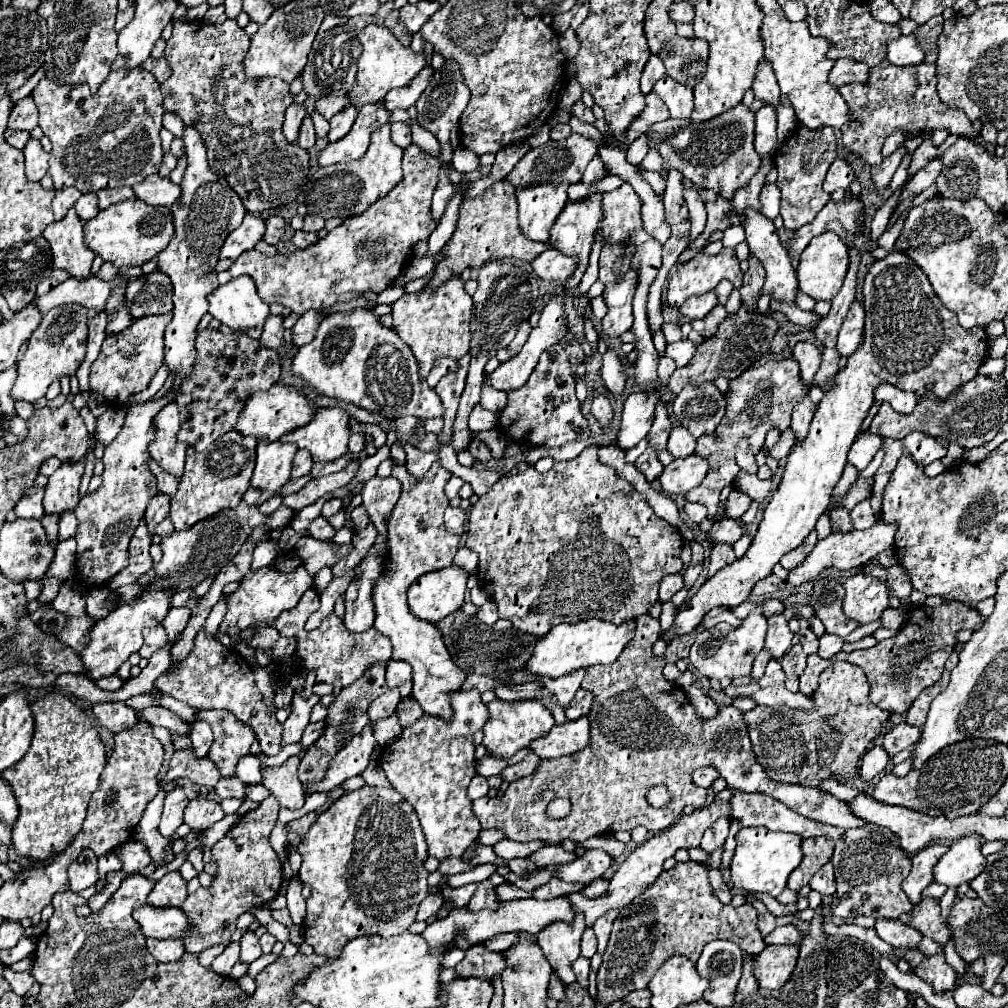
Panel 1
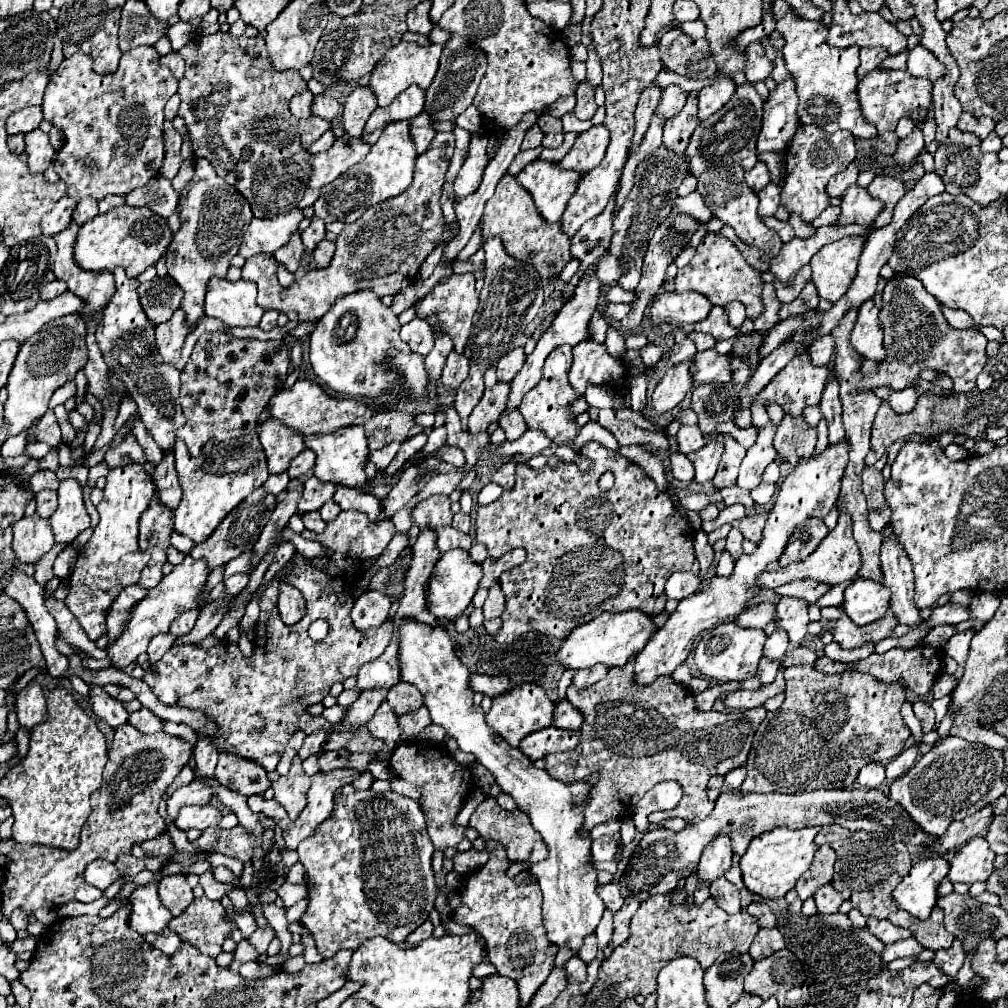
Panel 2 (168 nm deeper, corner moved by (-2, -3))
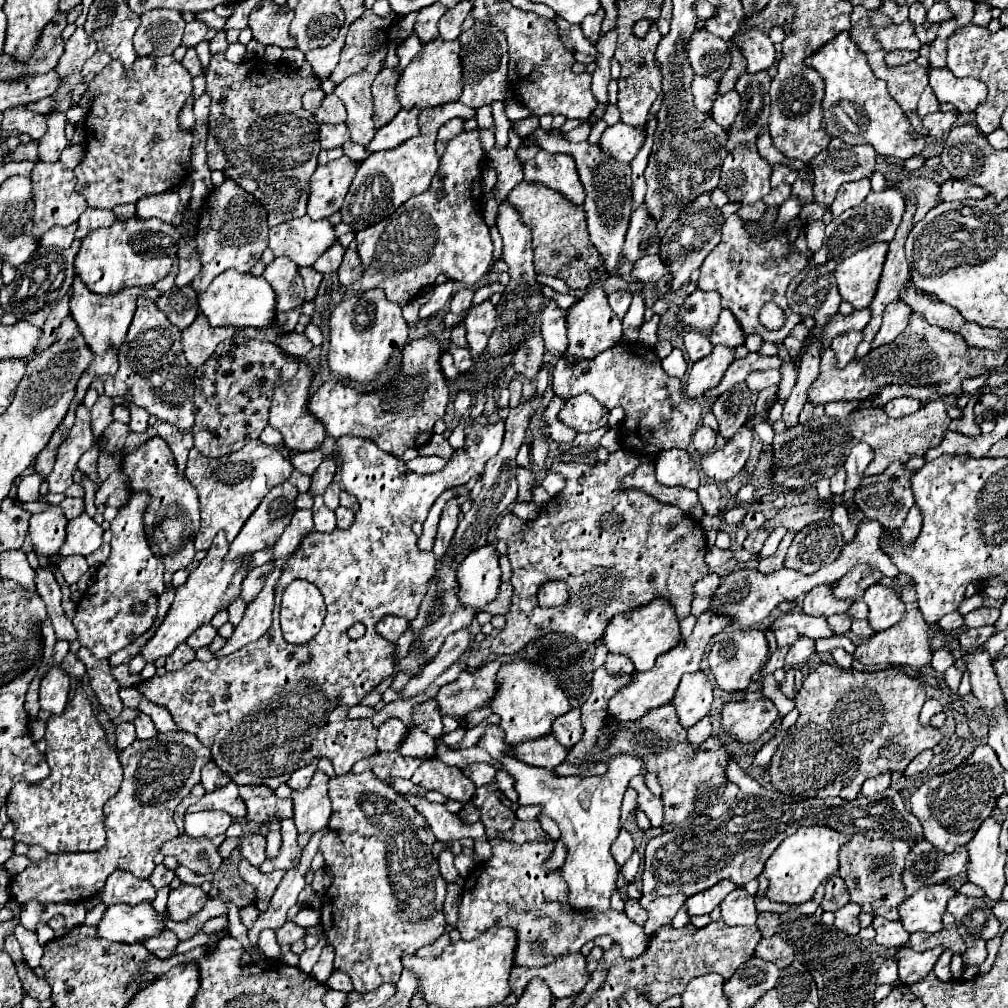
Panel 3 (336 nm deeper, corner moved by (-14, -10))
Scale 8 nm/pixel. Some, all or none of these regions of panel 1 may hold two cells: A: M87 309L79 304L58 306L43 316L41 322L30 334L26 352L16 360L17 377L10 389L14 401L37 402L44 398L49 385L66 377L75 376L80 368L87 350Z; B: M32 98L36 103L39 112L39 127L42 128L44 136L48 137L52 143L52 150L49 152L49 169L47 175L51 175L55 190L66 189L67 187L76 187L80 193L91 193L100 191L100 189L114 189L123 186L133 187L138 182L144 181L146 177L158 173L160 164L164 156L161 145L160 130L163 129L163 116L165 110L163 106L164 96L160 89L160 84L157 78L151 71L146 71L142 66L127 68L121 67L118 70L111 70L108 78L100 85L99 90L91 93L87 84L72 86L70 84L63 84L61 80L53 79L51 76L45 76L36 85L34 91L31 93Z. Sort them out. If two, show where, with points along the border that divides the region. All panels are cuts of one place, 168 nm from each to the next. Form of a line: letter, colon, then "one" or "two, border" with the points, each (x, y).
A: one
B: one

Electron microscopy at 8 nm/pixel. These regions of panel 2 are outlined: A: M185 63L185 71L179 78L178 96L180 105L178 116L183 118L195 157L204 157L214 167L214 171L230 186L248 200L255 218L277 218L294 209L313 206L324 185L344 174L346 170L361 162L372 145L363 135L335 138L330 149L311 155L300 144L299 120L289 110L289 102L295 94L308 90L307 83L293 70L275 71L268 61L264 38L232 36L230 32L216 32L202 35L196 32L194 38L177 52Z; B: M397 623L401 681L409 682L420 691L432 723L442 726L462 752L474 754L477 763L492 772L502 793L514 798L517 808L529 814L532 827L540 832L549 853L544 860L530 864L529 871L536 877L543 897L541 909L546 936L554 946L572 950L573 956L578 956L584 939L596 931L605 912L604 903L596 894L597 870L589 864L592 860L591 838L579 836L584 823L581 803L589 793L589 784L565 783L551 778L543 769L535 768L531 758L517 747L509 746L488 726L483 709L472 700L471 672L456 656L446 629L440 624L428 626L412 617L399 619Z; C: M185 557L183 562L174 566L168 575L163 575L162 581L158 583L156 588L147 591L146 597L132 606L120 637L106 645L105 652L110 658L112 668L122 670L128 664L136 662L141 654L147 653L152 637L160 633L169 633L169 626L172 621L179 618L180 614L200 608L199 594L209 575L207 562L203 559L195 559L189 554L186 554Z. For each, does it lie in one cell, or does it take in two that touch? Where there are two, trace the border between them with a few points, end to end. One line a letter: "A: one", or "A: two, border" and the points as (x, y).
A: two, border (311, 155), (311, 172), (303, 195), (297, 202), (298, 208)
B: one
C: one

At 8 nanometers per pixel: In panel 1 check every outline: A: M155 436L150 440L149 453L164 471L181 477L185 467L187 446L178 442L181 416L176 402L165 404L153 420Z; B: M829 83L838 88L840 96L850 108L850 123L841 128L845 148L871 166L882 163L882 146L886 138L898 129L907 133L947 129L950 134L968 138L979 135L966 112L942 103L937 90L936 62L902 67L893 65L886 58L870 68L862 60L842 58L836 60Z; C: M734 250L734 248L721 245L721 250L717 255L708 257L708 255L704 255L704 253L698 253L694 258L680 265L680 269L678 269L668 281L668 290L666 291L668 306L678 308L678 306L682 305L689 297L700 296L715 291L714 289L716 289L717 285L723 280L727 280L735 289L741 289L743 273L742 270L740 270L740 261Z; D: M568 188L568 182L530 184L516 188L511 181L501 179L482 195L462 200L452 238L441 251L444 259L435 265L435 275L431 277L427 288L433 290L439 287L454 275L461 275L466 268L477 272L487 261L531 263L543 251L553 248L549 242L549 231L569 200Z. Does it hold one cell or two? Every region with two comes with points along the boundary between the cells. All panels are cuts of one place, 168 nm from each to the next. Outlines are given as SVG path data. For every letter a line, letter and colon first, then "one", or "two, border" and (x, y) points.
A: one
B: two, border (871, 68), (864, 82), (848, 82), (838, 88)
C: one
D: two, border (517, 188), (515, 191), (517, 200), (516, 216), (519, 227), (533, 240), (548, 242)

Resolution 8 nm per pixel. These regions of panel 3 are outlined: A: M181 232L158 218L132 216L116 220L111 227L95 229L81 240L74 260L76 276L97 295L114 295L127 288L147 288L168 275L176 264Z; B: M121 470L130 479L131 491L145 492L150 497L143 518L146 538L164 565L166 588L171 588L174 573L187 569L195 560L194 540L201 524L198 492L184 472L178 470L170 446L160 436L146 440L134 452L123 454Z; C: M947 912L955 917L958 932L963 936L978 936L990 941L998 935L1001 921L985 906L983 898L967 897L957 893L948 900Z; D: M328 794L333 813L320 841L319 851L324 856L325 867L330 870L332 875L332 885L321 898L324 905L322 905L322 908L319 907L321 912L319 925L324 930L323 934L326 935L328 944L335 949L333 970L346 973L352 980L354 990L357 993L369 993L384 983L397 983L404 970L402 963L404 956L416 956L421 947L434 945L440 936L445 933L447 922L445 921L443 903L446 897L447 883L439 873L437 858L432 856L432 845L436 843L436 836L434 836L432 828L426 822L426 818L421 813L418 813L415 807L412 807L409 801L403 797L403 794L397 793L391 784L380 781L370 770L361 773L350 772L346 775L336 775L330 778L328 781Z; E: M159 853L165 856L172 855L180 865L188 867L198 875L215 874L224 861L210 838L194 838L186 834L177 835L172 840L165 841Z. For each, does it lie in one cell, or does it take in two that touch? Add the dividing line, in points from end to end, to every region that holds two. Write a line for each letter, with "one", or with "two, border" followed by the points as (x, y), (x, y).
A: one
B: one
C: one
D: one
E: one

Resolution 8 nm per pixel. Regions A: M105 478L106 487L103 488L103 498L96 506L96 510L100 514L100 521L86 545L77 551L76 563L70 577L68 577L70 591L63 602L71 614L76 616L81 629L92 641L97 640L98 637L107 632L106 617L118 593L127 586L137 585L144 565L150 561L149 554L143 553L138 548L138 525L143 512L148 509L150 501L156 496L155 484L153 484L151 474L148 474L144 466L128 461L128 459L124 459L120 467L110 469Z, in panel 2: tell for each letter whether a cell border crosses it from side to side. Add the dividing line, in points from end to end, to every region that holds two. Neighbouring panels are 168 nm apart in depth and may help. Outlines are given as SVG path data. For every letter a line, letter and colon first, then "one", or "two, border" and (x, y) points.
A: one

